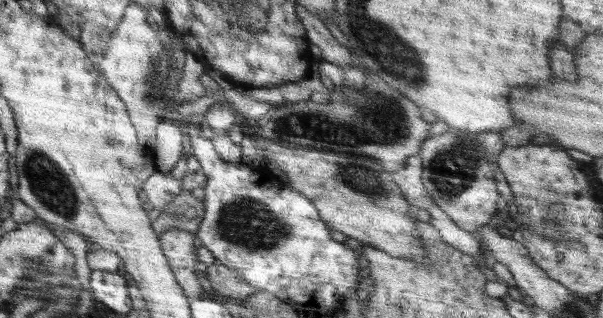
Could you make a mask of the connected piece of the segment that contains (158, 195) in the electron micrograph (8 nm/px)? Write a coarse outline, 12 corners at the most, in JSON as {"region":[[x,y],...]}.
{"region":[[155,171],[143,191],[156,212],[167,208],[178,194],[181,182]]}

